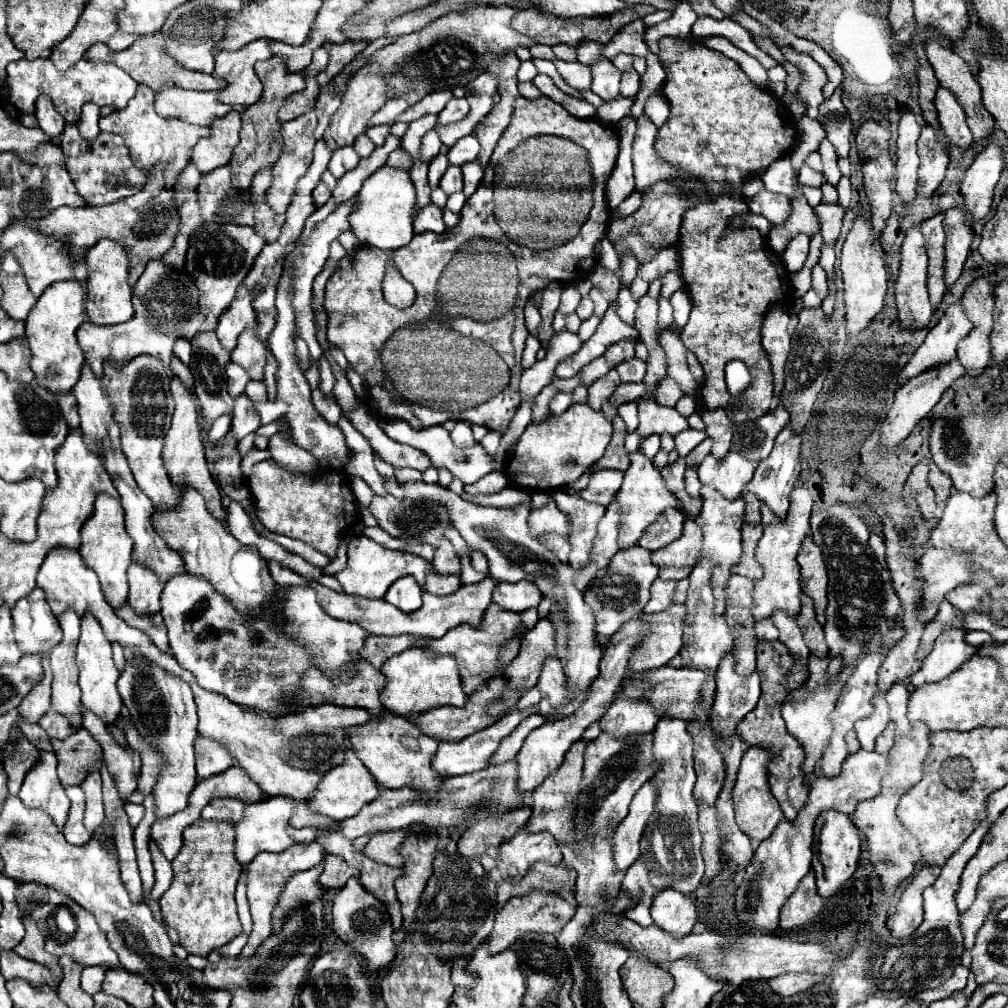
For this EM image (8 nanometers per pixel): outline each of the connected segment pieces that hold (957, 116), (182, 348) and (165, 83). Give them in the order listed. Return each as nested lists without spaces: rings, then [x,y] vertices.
[[[939,87],[937,95],[935,95],[935,109],[937,109],[939,125],[945,131],[945,135],[949,137],[949,141],[959,145],[961,149],[967,149],[973,143],[973,135],[967,127],[965,111],[959,105],[957,97],[949,89]]]
[[[177,339],[174,344],[174,354],[186,365],[191,362],[191,343],[187,339]]]
[[[143,35],[139,37],[129,49],[125,51],[111,51],[105,43],[95,43],[87,53],[85,53],[87,61],[93,63],[111,63],[121,67],[125,73],[129,73],[139,85],[149,85],[155,93],[159,93],[161,89],[169,89],[169,87],[179,87],[179,89],[193,89],[193,91],[213,91],[213,89],[223,89],[225,81],[211,77],[207,73],[199,73],[199,71],[191,71],[187,67],[183,67],[179,61],[173,61],[173,57],[169,57],[167,49],[165,49],[165,37],[163,35]]]

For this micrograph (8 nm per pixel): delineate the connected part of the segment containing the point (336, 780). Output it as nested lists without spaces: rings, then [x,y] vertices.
[[[347,745],[345,761],[323,775],[321,785],[317,785],[317,789],[309,797],[309,805],[317,813],[329,815],[335,821],[343,821],[343,819],[355,817],[361,811],[361,807],[365,807],[371,801],[375,801],[377,799],[377,793],[379,793],[379,785],[377,785],[375,777],[369,777],[369,771],[361,763],[361,759],[353,751],[353,747]]]

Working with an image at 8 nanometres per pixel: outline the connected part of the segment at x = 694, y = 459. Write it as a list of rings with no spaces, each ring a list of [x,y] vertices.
[[[707,437],[703,443],[699,443],[699,445],[687,455],[687,465],[689,465],[689,467],[697,467],[697,465],[705,459],[705,455],[711,451],[711,447],[713,447],[713,441]]]

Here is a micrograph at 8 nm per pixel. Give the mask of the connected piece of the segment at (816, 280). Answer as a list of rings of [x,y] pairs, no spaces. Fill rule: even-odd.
[[[817,263],[815,267],[813,267],[813,289],[821,295],[821,299],[827,295],[827,281],[825,281],[825,271],[823,271],[823,267]]]

